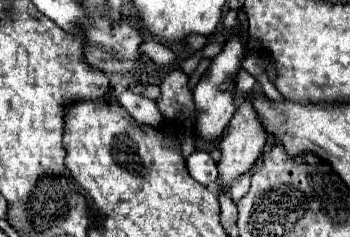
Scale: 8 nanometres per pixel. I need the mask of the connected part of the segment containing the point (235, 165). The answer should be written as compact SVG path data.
M245 100L237 108L233 120L229 122L229 126L223 132L223 140L219 142L219 150L221 150L221 160L217 162L217 170L219 170L217 188L219 190L229 190L245 172L251 170L251 166L257 162L257 158L263 152L265 140L267 140L267 132L265 132L265 128L261 128L261 122L257 120L253 104L249 100Z

